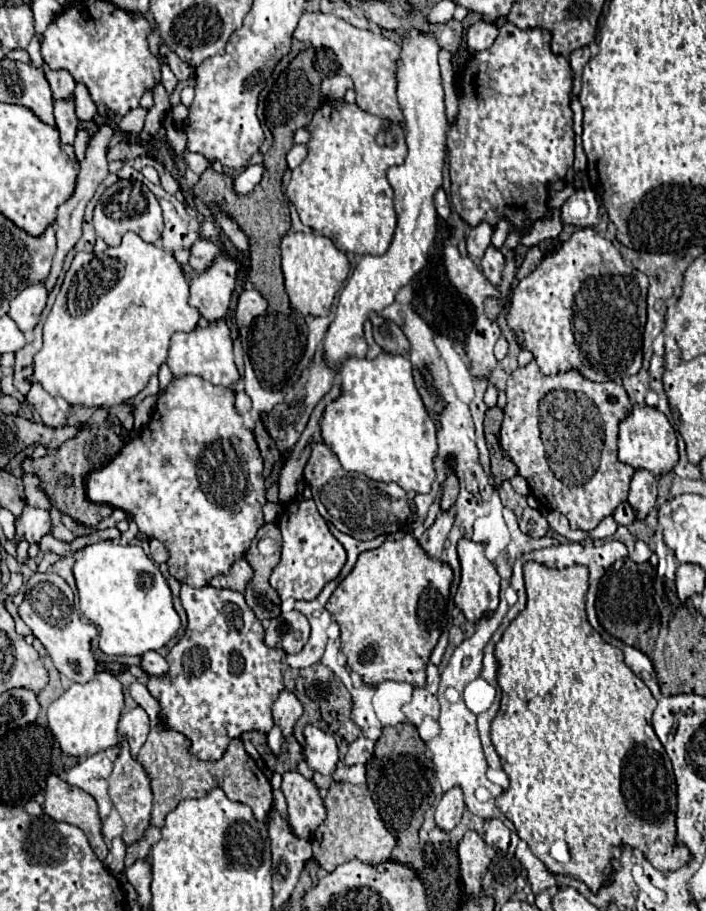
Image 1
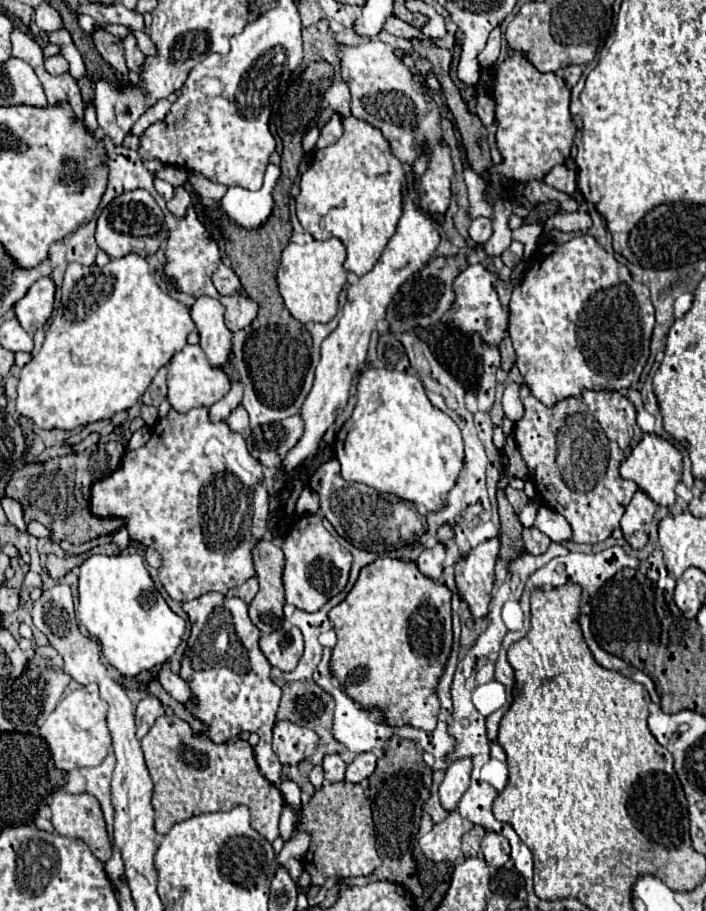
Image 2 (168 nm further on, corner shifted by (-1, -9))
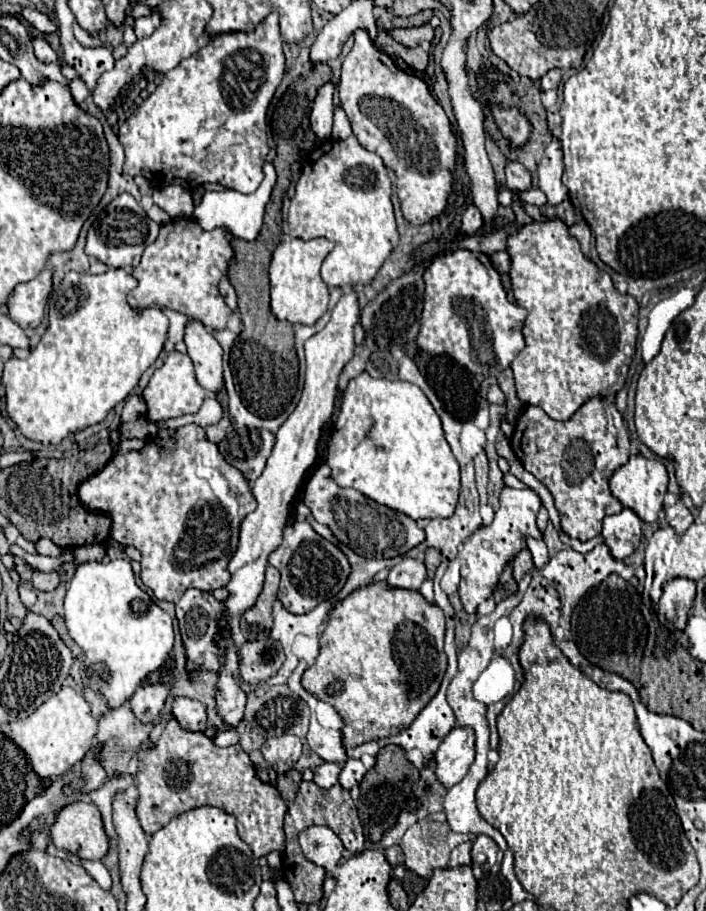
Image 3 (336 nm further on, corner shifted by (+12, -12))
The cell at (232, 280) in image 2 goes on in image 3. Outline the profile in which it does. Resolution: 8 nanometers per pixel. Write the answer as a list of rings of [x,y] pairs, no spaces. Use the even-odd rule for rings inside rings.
[[[221,278],[219,282],[219,294],[225,298],[225,302],[229,304],[231,310],[237,308],[237,296],[235,296],[235,288],[231,286],[231,282],[227,278]]]

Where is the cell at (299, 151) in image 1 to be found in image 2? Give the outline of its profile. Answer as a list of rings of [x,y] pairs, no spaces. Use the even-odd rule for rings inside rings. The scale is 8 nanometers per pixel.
[[[334,113],[332,119],[324,125],[324,129],[320,131],[320,139],[316,143],[316,149],[318,147],[326,147],[330,143],[336,143],[340,139],[340,135],[344,133],[344,127],[342,127],[342,115],[340,113]]]

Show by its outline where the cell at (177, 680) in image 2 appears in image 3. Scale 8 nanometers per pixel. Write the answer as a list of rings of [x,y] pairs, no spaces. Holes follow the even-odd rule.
[[[177,696],[173,698],[173,716],[179,720],[179,724],[187,730],[203,732],[207,726],[207,712],[205,706],[197,700]]]

